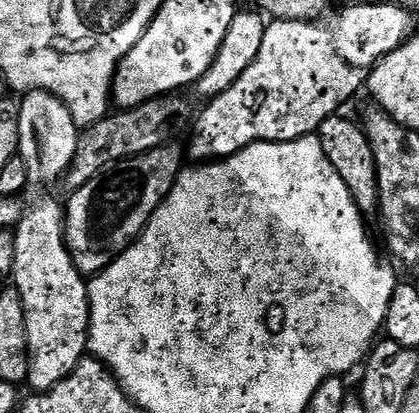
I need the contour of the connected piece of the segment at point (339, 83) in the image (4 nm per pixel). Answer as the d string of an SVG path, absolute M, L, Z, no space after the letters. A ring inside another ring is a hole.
M273 20L272 26L260 37L260 50L254 53L252 62L234 84L222 95L211 98L196 121L196 141L212 155L220 155L237 144L240 133L236 129L224 130L231 117L244 117L244 133L248 139L258 141L286 141L293 137L311 134L318 122L333 112L344 97L361 92L365 88L369 70L355 69L338 51L334 51L334 39L330 39L327 28L318 23Z

